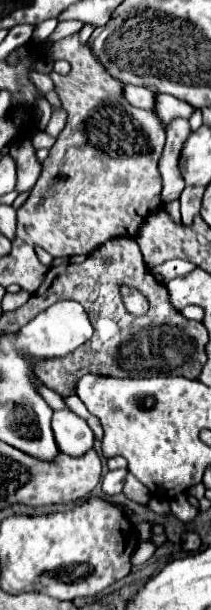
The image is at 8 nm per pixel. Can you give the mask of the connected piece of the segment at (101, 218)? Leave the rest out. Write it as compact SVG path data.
M78 34L54 42L50 56L60 56L72 66L70 74L58 76L54 80L60 104L68 112L68 122L50 148L48 158L42 162L42 178L36 182L24 206L18 208L16 234L22 234L22 238L26 238L26 242L30 242L34 248L42 246L54 258L70 258L76 254L88 256L92 250L112 238L134 238L148 216L148 210L154 210L162 204L162 176L158 172L158 160L164 150L166 130L154 112L134 108L126 102L126 98L122 98L124 84L116 82L116 78L104 70L88 46L80 46Z

